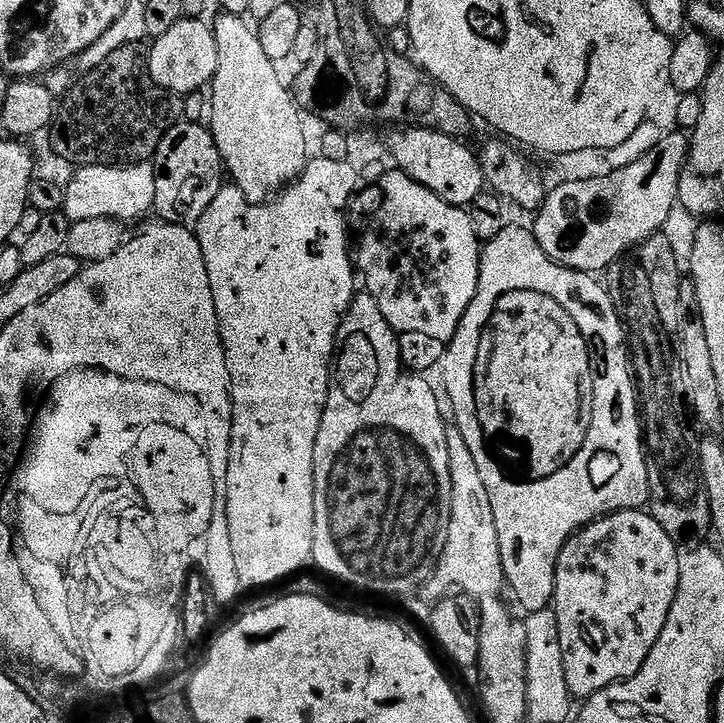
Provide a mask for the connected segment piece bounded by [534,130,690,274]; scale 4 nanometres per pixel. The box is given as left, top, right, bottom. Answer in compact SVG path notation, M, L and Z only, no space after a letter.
M672 130L661 135L658 146L654 146L650 154L642 154L642 158L638 158L638 162L630 162L630 166L605 171L605 176L596 176L593 180L568 180L558 185L553 192L551 189L534 216L534 235L540 251L563 268L573 268L581 274L600 274L619 256L657 235L663 229L660 227L671 218L672 211L677 211L680 199L678 182L688 157L689 143L685 133L683 136L680 130Z

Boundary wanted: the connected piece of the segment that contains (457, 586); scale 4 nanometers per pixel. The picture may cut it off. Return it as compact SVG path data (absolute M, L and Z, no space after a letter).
M455 426L449 427L446 434L446 450L450 450L450 530L446 534L446 546L440 555L440 561L436 564L436 570L432 573L431 580L426 585L426 592L432 598L443 598L463 594L473 598L484 598L489 594L500 594L505 591L504 571L502 570L502 558L498 550L498 530L494 522L494 510L492 509L492 493L486 490L482 483L482 474L478 474L478 466L466 447L466 438Z

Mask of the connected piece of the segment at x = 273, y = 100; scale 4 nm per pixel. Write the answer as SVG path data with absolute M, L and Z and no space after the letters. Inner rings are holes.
M220 14L214 23L214 31L218 42L218 70L210 85L210 131L231 183L242 190L250 204L263 204L283 192L308 167L310 153L308 140L304 137L304 124L300 121L302 112L289 85L287 88L280 81L276 73L277 65L266 58L266 50L262 50L257 29L244 16Z

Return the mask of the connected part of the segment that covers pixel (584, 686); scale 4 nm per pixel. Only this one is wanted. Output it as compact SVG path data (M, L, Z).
M621 510L610 516L601 516L594 523L575 532L564 544L556 567L556 589L554 590L554 611L558 618L558 638L562 638L562 666L566 666L566 686L573 697L587 698L619 680L629 680L642 670L650 650L654 650L654 642L658 642L658 634L662 634L662 626L666 626L666 618L670 614L670 606L674 606L674 598L678 594L678 578L682 552L676 549L677 541L671 532L662 530L658 522L644 510Z

